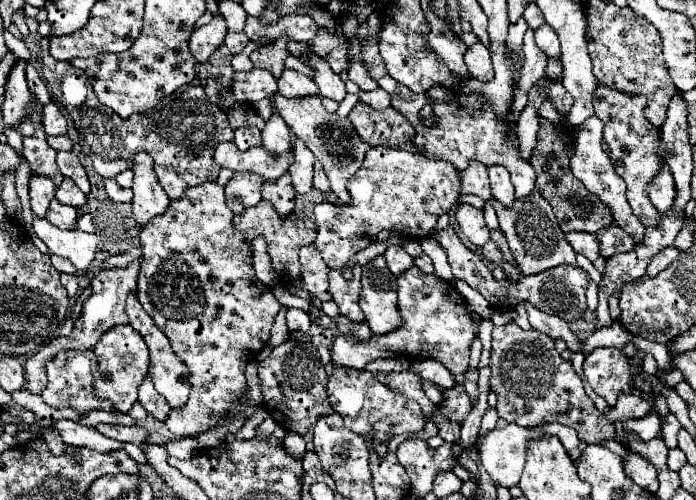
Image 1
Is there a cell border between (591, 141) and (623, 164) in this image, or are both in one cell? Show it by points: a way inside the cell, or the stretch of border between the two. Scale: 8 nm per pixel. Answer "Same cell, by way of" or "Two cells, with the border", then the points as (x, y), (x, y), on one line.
Two cells, with the border (609, 153), (616, 174), (626, 183), (626, 198), (630, 208), (632, 208), (633, 215), (637, 216), (637, 219), (645, 227)

